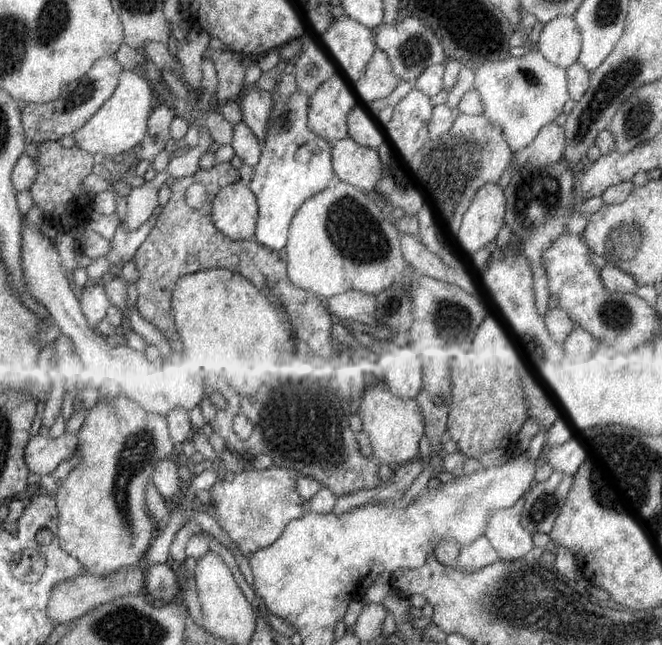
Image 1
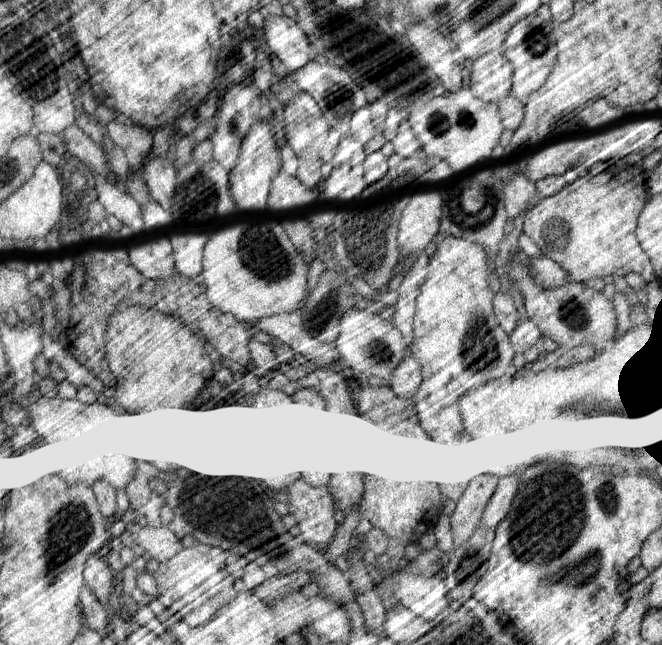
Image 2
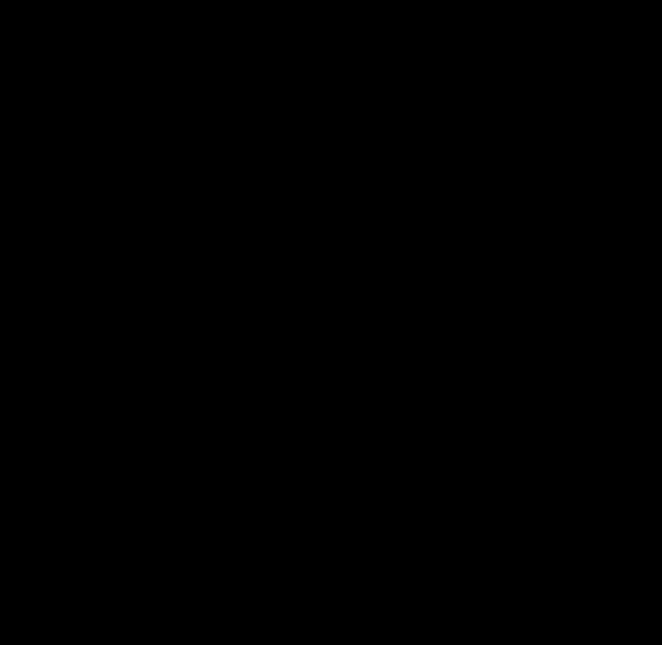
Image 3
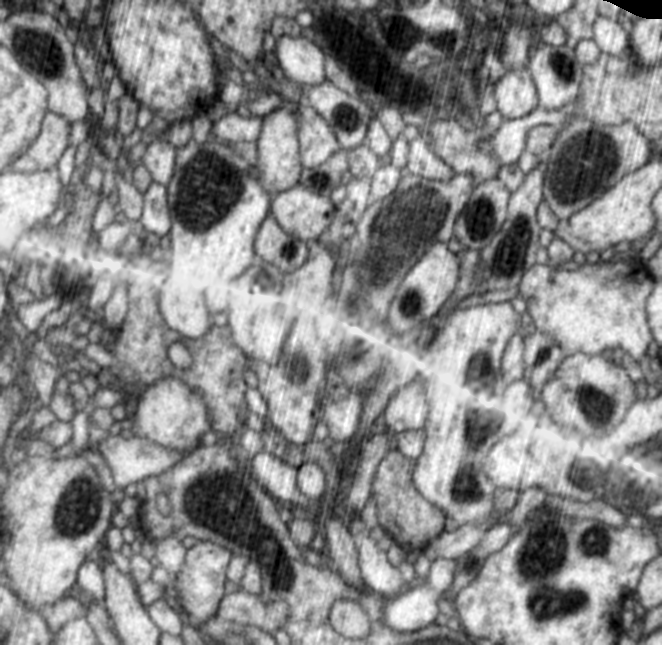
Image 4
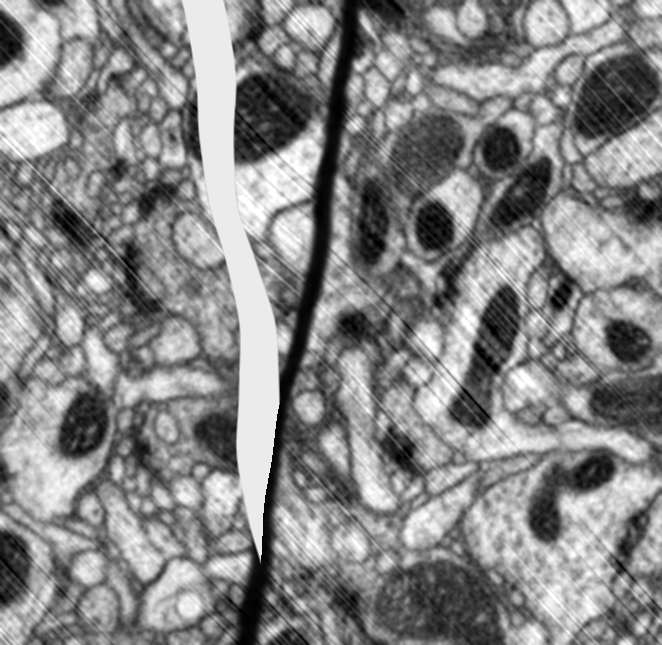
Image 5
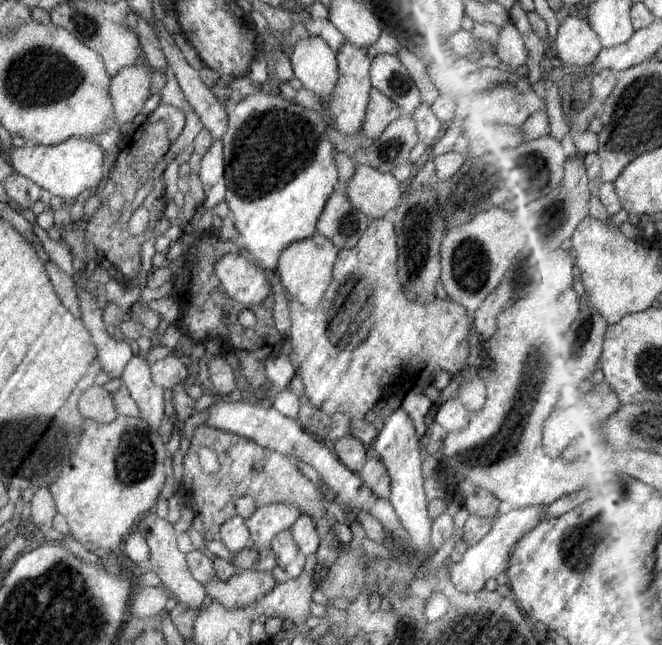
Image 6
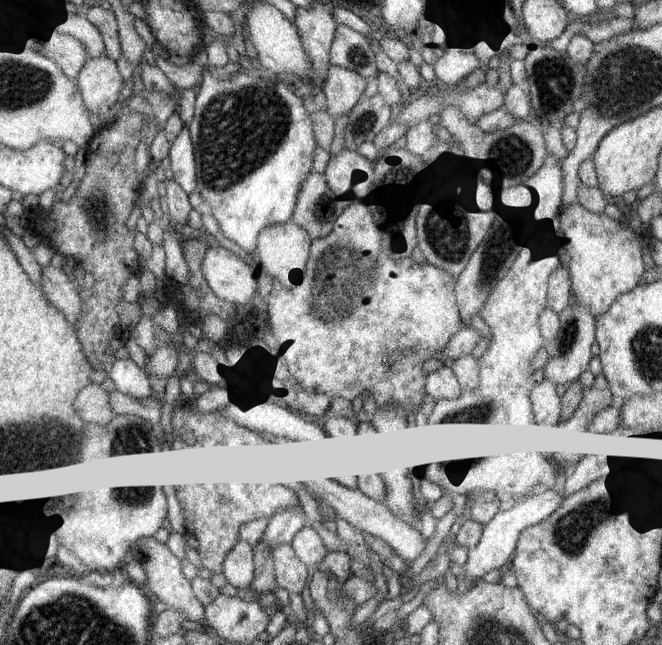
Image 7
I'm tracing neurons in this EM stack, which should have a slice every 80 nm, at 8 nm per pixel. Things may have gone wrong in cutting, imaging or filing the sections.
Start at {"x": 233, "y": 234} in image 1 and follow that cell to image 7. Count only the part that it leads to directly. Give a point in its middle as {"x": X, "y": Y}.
{"x": 228, "y": 277}

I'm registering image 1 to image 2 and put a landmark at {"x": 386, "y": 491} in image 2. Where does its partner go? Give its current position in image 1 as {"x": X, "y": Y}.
{"x": 472, "y": 414}

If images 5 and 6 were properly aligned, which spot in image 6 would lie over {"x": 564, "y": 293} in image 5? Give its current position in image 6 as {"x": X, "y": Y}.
{"x": 592, "y": 316}

